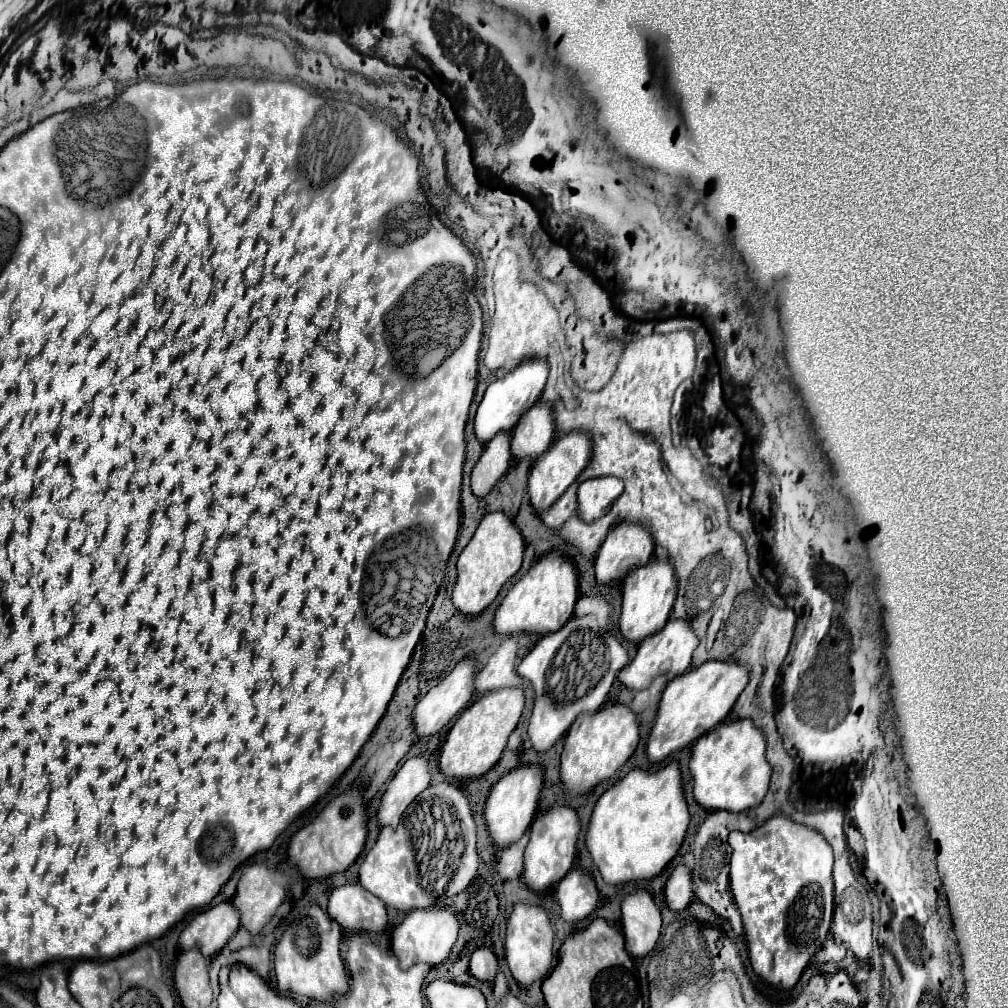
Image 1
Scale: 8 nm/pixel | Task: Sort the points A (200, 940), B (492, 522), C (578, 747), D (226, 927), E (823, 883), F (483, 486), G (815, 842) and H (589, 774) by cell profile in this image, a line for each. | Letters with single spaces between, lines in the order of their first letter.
A D
B
C H
E G
F

